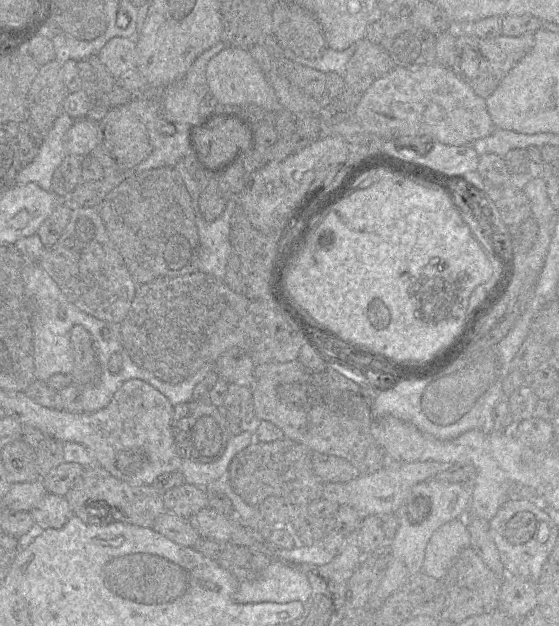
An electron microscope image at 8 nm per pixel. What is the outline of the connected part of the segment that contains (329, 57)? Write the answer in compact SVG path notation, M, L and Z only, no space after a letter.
M353 44L343 51L336 51L327 48L322 56L315 60L299 57L290 50L284 49L284 58L302 66L320 71L324 74L337 73L338 75L345 77L347 64L355 53L356 48L356 44Z

